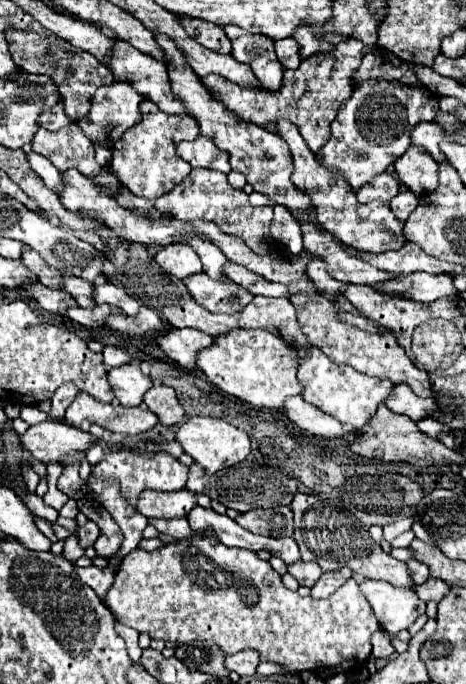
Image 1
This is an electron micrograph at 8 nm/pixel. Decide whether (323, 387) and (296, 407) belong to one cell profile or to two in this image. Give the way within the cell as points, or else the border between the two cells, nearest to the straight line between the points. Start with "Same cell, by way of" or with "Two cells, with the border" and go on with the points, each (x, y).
Two cells, with the border (302, 395), (302, 398), (306, 402), (313, 404), (313, 407), (320, 408), (326, 414), (335, 416), (342, 424), (345, 424), (345, 427), (357, 431)

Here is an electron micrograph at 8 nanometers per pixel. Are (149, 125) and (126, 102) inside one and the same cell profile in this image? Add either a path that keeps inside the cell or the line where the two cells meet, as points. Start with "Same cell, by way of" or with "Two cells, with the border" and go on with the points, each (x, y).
Two cells, with the border (112, 149), (116, 140), (119, 140), (124, 135), (124, 132), (128, 131), (128, 128), (131, 128), (141, 120), (140, 104), (145, 99)

